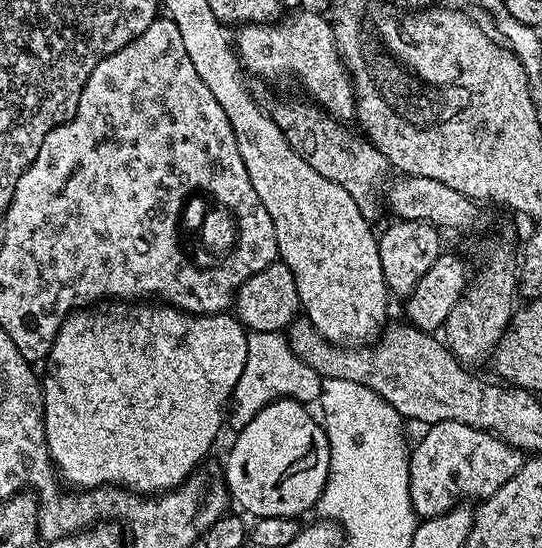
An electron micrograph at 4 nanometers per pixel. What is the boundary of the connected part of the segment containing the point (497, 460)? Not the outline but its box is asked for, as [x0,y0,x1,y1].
[409,421,524,520]

